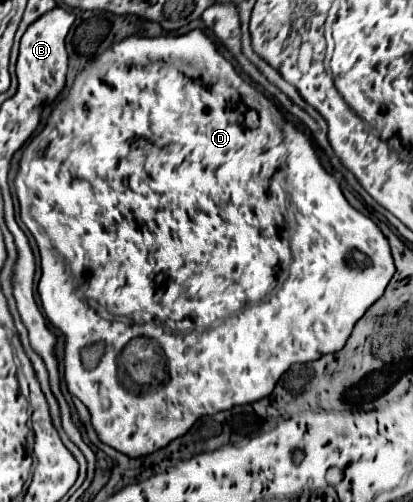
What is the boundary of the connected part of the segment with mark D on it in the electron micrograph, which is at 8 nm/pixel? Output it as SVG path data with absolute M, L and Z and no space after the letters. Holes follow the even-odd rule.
M192 30L192 32L190 32L190 34L184 34L184 36L166 36L166 35L164 35L164 36L160 36L160 37L154 37L154 38L150 38L150 37L143 37L143 36L132 36L132 37L129 37L129 38L128 38L128 40L123 40L123 41L120 41L120 44L114 44L114 46L112 46L112 48L110 48L110 50L106 50L106 52L104 52L104 54L102 54L102 56L96 56L96 58L93 58L93 59L91 59L91 60L90 60L90 61L89 61L89 63L88 63L88 64L87 64L87 66L86 66L86 67L85 67L85 68L84 68L84 69L83 69L83 70L82 70L82 72L80 72L80 74L78 74L78 76L76 76L76 80L74 80L74 84L72 84L72 88L70 88L70 92L68 92L68 96L66 96L66 98L64 98L64 100L62 100L62 102L60 102L60 104L57 104L57 105L56 105L56 106L55 106L55 107L54 107L54 108L53 108L53 110L52 110L52 112L51 112L51 114L50 114L50 117L49 117L49 119L48 119L48 122L47 122L47 124L46 124L46 126L45 126L45 128L44 128L44 129L43 129L43 131L42 131L42 132L41 132L41 133L40 133L40 134L39 134L39 135L38 135L38 138L34 138L34 142L32 142L32 144L30 144L30 146L28 146L28 148L26 148L26 150L24 150L24 156L22 156L22 160L20 160L20 168L24 168L24 166L26 166L26 176L24 176L24 184L26 184L26 186L28 186L28 200L30 200L30 206L32 206L32 216L34 216L34 220L36 220L36 222L38 222L38 226L40 226L40 228L42 228L42 214L40 214L40 212L42 212L42 204L50 204L50 208L48 208L48 222L44 222L44 228L42 228L42 230L44 230L44 232L46 232L46 236L48 236L48 238L50 238L50 242L52 242L52 250L40 250L40 256L42 256L42 262L40 262L40 266L42 266L42 278L40 278L40 282L38 282L38 294L40 294L40 300L42 300L42 308L44 308L44 312L46 312L46 316L48 316L48 320L50 320L50 322L52 322L52 324L54 324L54 326L56 326L56 328L60 328L60 330L62 330L62 332L64 332L64 336L66 336L66 352L64 352L64 378L66 378L66 384L68 384L68 390L70 390L70 394L74 394L74 396L78 396L78 398L80 398L80 400L82 400L82 402L84 402L84 404L86 404L86 406L88 406L88 410L90 410L90 414L92 414L92 426L94 426L94 430L96 430L96 432L98 432L98 436L100 436L100 440L102 440L102 442L104 442L104 444L108 444L108 446L112 446L112 448L116 448L116 450L118 450L118 452L124 452L124 454L128 454L128 456L132 456L132 458L136 458L136 456L142 456L142 454L150 454L150 452L154 452L154 450L158 450L158 448L164 448L164 446L166 446L166 444L168 444L168 442L172 442L172 440L174 440L174 438L180 438L180 436L184 436L184 434L186 434L186 432L188 432L188 428L190 428L190 426L192 426L192 424L194 424L194 422L196 422L196 420L198 420L198 418L200 418L200 416L210 416L210 414L216 414L216 412L220 412L220 410L228 410L228 408L232 408L232 406L238 406L238 404L252 404L252 402L256 402L256 400L260 400L260 398L264 398L264 396L268 396L268 394L270 394L270 392L272 392L272 390L274 390L274 384L276 384L276 380L278 380L278 378L280 378L280 376L282 376L282 374L284 374L284 372L286 372L286 370L288 370L288 368L290 368L290 366L292 366L292 364L304 364L304 362L310 362L310 360L318 360L318 358L320 358L320 356L322 356L322 354L330 354L330 352L338 352L338 350L340 350L340 348L342 348L342 346L344 346L344 342L346 342L346 338L348 338L348 336L350 336L350 332L352 332L352 326L354 326L354 324L356 324L356 320L358 320L358 318L360 318L360 316L362 316L362 314L364 314L364 312L366 312L366 308L368 308L368 306L370 306L370 304L374 304L374 300L378 300L378 298L380 298L380 296L382 296L382 294L384 294L384 288L386 288L386 286L388 286L388 282L390 282L390 278L392 278L392 274L394 274L394 270L396 270L396 268L394 268L394 262L392 262L392 256L390 256L390 246L388 246L388 240L386 240L386 238L384 238L384 234L382 234L382 232L380 232L380 228L378 228L378 226L376 226L376 224L374 224L374 222L372 222L372 220L370 220L370 218L366 218L366 216L364 216L364 214L362 214L362 212L358 212L358 210L354 210L354 208L352 208L352 206L350 206L350 204L348 204L348 202L346 202L346 198L344 198L344 194L342 194L342 190L340 190L340 184L338 184L338 182L336 182L336 180L334 180L334 178L332 178L332 176L330 176L330 174L328 174L328 172L326 172L326 170L324 170L324 168L322 168L322 164L320 164L320 160L318 160L318 156L316 156L316 152L314 152L314 148L312 148L312 144L310 144L310 140L308 140L308 138L306 138L306 136L304 136L304 134L302 134L302 132L303 132L303 133L304 133L304 131L303 131L303 130L302 130L302 129L301 129L301 128L298 128L298 127L297 127L297 126L295 126L295 124L293 124L293 123L289 123L289 122L286 122L286 120L284 120L284 118L282 118L282 114L280 114L280 110L278 110L278 108L276 108L276 110L274 110L274 106L272 106L272 108L270 108L270 104L268 104L268 98L266 98L266 96L264 96L264 94L260 94L260 92L256 92L256 90L254 90L254 88L252 88L252 86L250 86L250 84L246 84L246 82L244 82L244 80L242 80L242 88L234 88L234 86L232 86L232 84L236 84L236 82L234 82L234 80L242 80L242 78L240 78L240 76L238 76L238 72L236 72L236 70L234 70L234 66L232 66L232 64L230 64L230 62L228 62L228 60L226 60L226 58L224 58L224 56L222 56L222 54L220 54L220 52L218 52L218 50L216 50L216 46L214 46L214 42L212 42L212 40L210 40L210 38L206 38L206 36L204 36L204 34L202 34L202 32L200 32L200 30ZM146 60L174 60L174 64L170 64L170 66L168 66L168 64L162 64L162 62L146 62ZM282 164L286 164L286 169L284 169L284 170L283 170L283 168L285 168L285 167L281 167L281 171L280 171L280 172L281 172L281 173L285 173L285 171L286 171L286 178L285 178L285 180L286 180L286 192L288 192L288 201L289 201L289 205L290 205L290 204L292 204L292 206L291 206L291 205L290 205L290 206L289 206L289 207L288 207L288 208L286 208L286 209L280 209L280 212L281 212L281 214L282 214L282 215L283 215L283 217L284 217L284 218L282 218L282 216L280 216L280 212L278 212L278 208L276 208L276 202L274 202L274 200L272 200L272 196L270 196L270 178L272 178L272 174L274 174L274 172L276 172L276 168L278 168L278 166L282 166ZM52 178L68 178L68 182L64 182L64 188L48 188L48 186L52 186L52 184L46 184L46 182L44 182L44 180L52 180ZM72 196L78 196L78 206L76 206L76 204L72 204L72 200L70 200L70 198L72 198ZM284 220L285 220L285 223L286 223L286 225L287 225L287 227L288 227L288 229L289 229L289 232L290 232L290 234L291 234L291 236L290 236L290 238L288 238L288 240L284 240L284 236L280 236L280 232L282 232L282 226L284 226ZM282 270L288 270L288 276L286 276L286 278L284 278L284 282L282 282L282 286L278 286L278 288L276 288L276 290L274 290L274 292L272 292L272 294L270 294L270 296L268 296L268 290L272 290L272 286L274 286L274 280L276 280L276 274L278 274L278 272L282 272ZM86 298L92 298L92 300L96 300L96 302L100 302L100 304L102 304L102 306L106 306L106 308L110 308L110 312L112 312L112 314L114 314L114 316L126 316L126 318L120 318L120 320L118 320L118 322L114 322L114 320L104 320L104 318L102 318L102 316L100 316L100 314L98 314L98 312L96 312L96 310L94 310L94 308L92 308L92 306L90 306L90 304L88 304L88 300L86 300ZM156 322L158 322L158 324L160 324L160 326L162 326L162 328L164 328L164 332L166 332L166 330L170 330L170 332L168 332L168 334L162 334L162 336L158 336L158 334L160 334L160 332L162 332L162 330L156 330L156 334L154 334L154 332L152 332L152 330L154 330L154 326L148 326L148 324L156 324ZM136 336L150 336L150 338L156 338L156 340L158 340L158 344L160 344L160 348L162 348L162 352L164 352L164 356L166 356L166 360L168 360L168 380L166 380L166 382L164 382L164 384L162 384L162 386L160 386L160 388L158 388L158 390L154 390L154 392L146 392L146 394L130 394L130 392L126 392L126 388L122 388L122 384L120 384L120 382L118 382L118 374L116 374L116 354L118 354L118 352L120 352L120 350L122 350L122 348L124 348L124 344L126 344L126 342L128 342L128 338L136 338Z

